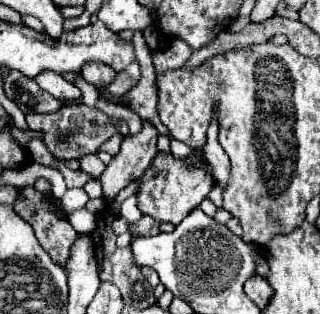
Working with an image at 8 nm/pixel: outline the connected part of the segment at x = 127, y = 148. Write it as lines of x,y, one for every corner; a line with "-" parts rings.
149,119
141,121
141,131
137,135
123,137
119,153
113,155
111,163
99,177
107,201
111,201
123,187
135,181
145,167
149,167
153,155
157,153
157,137
159,131

